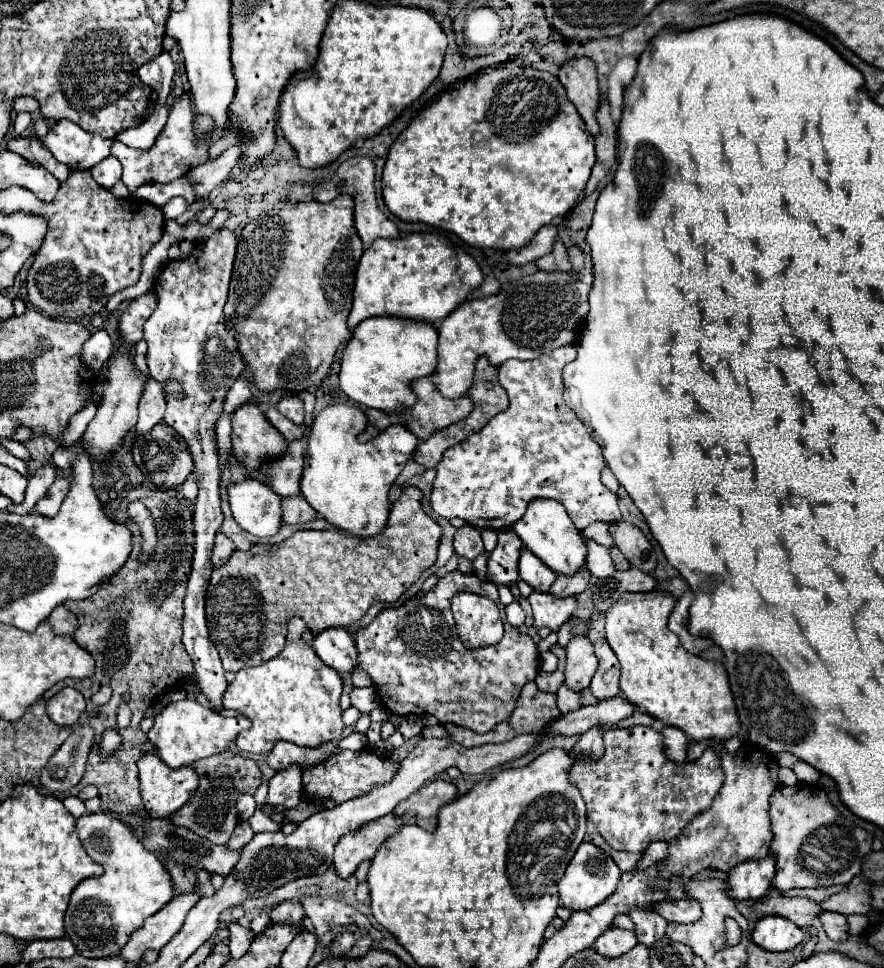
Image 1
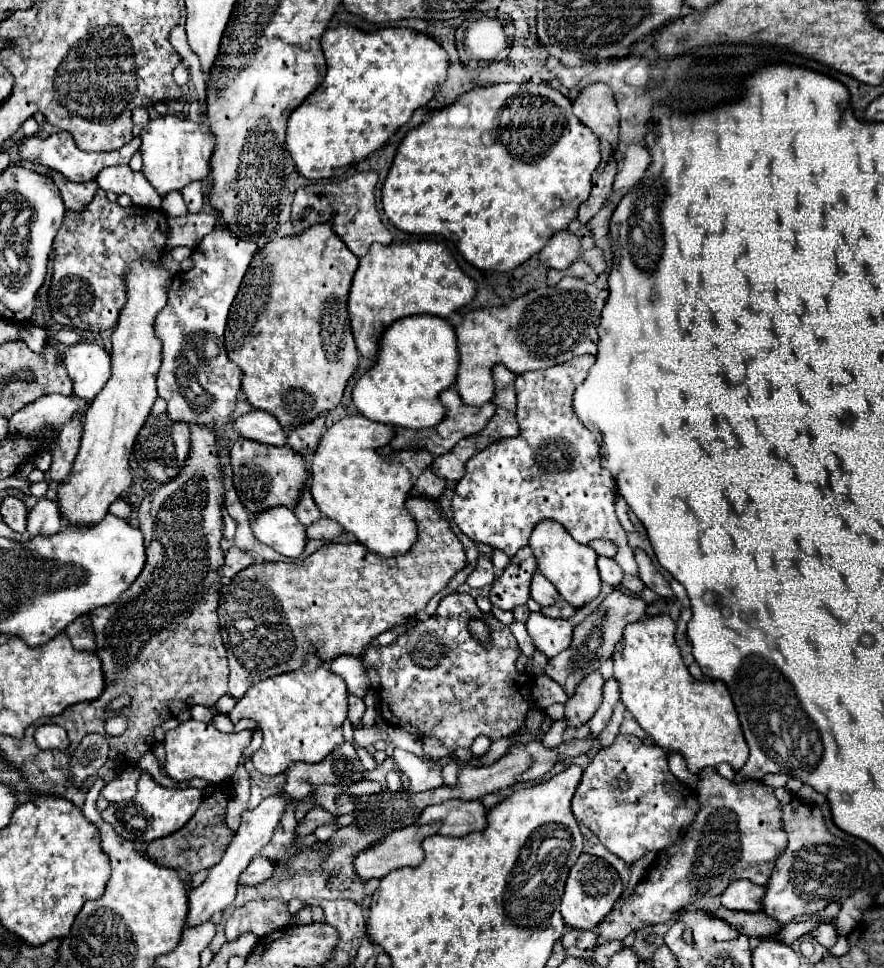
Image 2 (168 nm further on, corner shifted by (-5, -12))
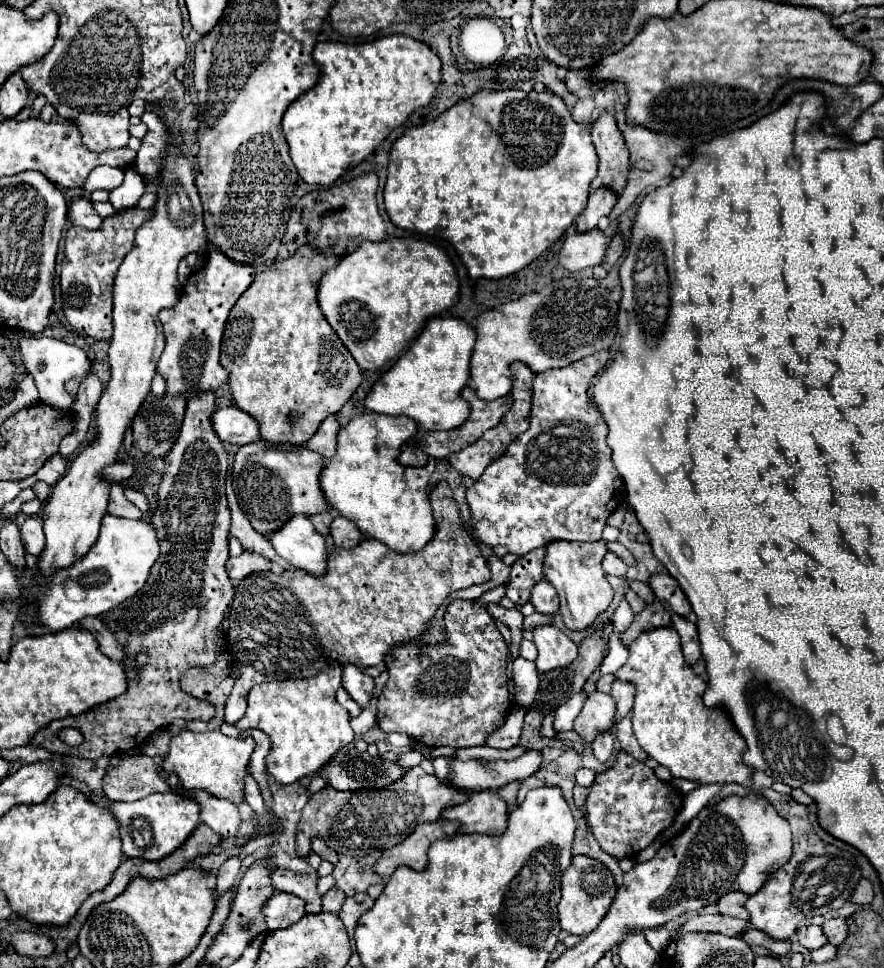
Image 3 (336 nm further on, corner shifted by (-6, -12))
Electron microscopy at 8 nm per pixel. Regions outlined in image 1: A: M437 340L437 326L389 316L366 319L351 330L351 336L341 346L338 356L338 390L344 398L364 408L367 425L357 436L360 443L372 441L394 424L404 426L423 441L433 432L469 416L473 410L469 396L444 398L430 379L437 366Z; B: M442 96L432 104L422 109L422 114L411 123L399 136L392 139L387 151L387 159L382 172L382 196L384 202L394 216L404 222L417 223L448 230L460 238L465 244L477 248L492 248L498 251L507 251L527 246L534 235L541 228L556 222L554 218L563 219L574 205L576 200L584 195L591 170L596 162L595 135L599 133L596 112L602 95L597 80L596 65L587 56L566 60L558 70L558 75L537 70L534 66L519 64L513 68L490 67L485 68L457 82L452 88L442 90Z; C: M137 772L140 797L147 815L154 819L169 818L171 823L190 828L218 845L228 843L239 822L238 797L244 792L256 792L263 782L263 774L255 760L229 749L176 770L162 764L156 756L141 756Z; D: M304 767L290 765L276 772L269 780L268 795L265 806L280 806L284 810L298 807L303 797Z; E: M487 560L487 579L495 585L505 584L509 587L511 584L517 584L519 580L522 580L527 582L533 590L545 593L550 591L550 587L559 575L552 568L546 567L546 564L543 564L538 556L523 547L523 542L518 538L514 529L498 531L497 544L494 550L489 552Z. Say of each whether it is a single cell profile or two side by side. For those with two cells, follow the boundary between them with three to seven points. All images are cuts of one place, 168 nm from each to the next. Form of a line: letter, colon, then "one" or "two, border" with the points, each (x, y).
A: two, border (429, 377), (417, 377), (409, 385), (415, 401), (404, 409), (391, 412), (364, 409)
B: two, border (557, 76), (569, 101), (581, 117), (586, 128), (594, 135)
C: two, border (191, 765), (198, 776), (197, 788), (168, 817)
D: one
E: two, border (523, 547), (518, 556), (518, 577), (520, 579)

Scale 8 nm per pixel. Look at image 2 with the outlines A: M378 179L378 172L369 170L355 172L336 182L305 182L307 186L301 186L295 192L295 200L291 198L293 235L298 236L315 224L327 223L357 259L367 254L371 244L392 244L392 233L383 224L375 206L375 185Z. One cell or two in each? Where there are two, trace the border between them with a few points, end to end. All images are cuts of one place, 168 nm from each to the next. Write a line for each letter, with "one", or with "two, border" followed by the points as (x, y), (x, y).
A: one

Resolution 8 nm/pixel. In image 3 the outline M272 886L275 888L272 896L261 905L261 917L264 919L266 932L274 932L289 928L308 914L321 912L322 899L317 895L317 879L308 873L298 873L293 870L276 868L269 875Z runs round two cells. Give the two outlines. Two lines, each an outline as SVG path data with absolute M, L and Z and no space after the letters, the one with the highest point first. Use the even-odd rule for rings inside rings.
M276 868L269 875L272 886L277 892L285 892L298 896L306 901L305 911L308 914L321 912L322 899L317 895L317 879L308 873Z
M273 891L272 896L261 905L261 917L266 932L289 928L300 921L307 913L306 901L285 892Z

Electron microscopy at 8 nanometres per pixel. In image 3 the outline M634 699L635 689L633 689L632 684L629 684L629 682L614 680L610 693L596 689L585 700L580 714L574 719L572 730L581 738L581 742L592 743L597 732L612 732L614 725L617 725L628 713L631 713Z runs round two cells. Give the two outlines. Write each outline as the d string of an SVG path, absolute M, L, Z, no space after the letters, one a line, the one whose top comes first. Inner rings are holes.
M614 680L611 686L610 694L615 700L615 716L614 725L617 725L624 716L631 713L635 699L635 689L629 682L622 682L621 680Z
M594 690L585 700L578 717L574 719L572 730L581 738L581 742L592 743L597 732L614 730L615 700L610 693Z

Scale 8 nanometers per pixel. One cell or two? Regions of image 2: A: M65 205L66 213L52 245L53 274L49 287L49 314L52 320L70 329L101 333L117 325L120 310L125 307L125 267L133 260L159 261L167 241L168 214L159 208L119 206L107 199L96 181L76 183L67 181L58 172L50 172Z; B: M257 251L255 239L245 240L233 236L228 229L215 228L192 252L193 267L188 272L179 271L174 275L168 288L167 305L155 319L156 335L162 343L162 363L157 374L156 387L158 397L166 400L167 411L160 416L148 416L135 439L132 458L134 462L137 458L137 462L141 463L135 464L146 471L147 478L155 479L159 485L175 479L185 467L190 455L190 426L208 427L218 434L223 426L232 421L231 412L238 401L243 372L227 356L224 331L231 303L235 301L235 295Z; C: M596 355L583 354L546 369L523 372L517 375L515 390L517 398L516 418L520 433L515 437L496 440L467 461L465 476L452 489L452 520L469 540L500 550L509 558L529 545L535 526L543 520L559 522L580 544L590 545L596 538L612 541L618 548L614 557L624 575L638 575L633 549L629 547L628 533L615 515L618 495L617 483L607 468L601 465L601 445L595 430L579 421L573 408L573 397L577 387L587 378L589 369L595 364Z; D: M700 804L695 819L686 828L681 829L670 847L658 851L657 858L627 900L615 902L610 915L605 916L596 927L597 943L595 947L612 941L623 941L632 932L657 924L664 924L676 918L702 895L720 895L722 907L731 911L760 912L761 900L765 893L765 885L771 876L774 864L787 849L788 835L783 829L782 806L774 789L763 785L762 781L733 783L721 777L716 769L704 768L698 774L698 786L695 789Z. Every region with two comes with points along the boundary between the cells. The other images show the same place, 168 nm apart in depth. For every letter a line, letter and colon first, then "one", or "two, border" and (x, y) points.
A: two, border (99, 187), (89, 203), (80, 211), (66, 211)
B: two, border (166, 412), (176, 422), (183, 421), (189, 426)
C: one
D: two, border (764, 887), (749, 879), (737, 879), (719, 894)

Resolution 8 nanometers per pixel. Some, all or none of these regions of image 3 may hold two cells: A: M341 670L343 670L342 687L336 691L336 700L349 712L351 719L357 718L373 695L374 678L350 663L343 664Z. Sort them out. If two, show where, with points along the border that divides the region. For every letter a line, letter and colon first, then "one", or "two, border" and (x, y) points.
A: two, border (343, 686), (347, 693), (362, 707)

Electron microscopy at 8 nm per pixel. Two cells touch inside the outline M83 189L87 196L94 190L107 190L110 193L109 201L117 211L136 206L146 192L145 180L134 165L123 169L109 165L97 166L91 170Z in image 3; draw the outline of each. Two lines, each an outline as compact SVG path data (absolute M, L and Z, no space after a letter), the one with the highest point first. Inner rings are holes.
M100 165L91 170L88 179L83 184L85 194L89 196L94 190L107 190L118 188L124 180L124 170L109 165Z
M134 165L126 166L122 184L110 191L109 201L117 211L131 208L138 204L141 196L146 192L145 180L138 174Z

